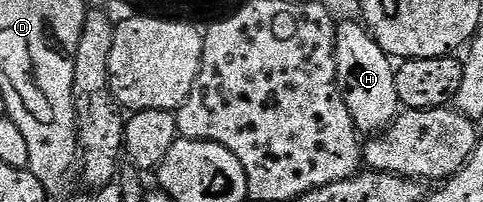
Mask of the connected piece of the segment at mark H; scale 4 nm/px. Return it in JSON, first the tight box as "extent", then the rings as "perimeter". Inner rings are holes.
{"extent":[336,21,400,135],"perimeter":[[[355,21],[341,22],[336,31],[338,86],[359,134],[381,135],[394,124],[400,112],[396,95],[396,65],[382,50],[380,43],[376,43],[365,24]]]}

